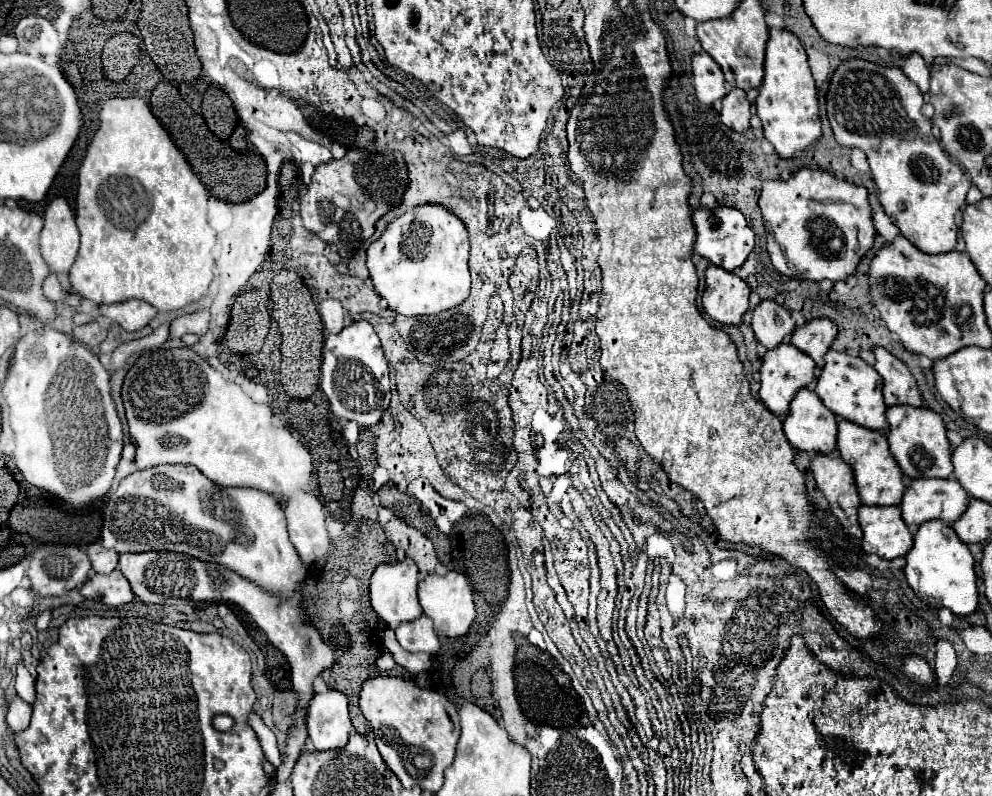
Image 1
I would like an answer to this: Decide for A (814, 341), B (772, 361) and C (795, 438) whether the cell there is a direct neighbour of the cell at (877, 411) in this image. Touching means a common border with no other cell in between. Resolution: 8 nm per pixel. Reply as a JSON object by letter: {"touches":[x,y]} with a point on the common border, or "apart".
{"A":{"touches":[824,359]},"B":{"touches":[816,378]},"C":{"touches":[824,403]}}

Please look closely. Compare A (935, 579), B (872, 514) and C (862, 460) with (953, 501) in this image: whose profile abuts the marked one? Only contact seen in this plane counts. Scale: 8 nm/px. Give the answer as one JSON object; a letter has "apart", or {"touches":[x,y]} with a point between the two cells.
{"A":{"touches":[933,519]},"B":{"touches":[903,520]},"C":{"touches":[903,494]}}

